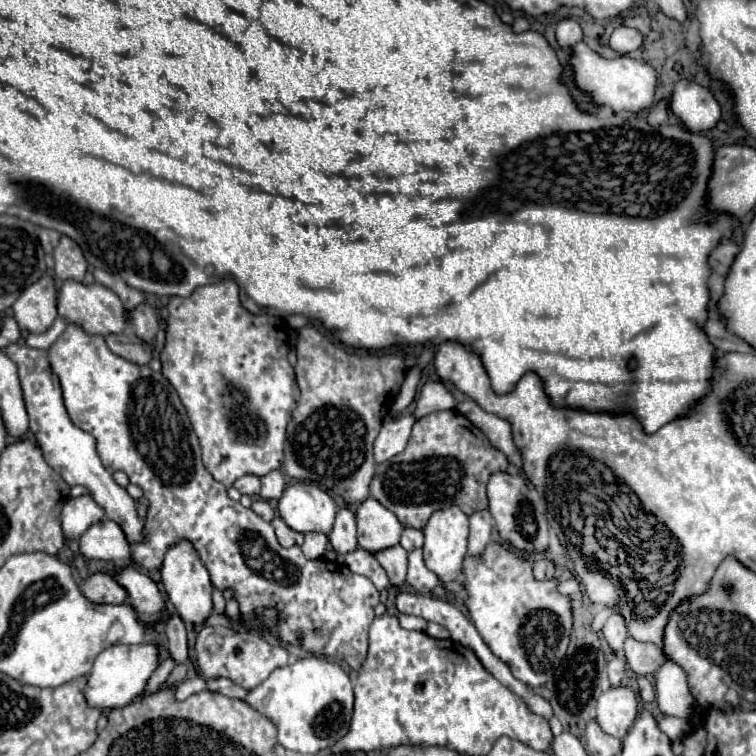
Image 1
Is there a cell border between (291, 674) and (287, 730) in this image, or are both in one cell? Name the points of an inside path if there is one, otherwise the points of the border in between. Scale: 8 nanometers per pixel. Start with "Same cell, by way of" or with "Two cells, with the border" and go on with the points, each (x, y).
Same cell, by way of (297, 701)

